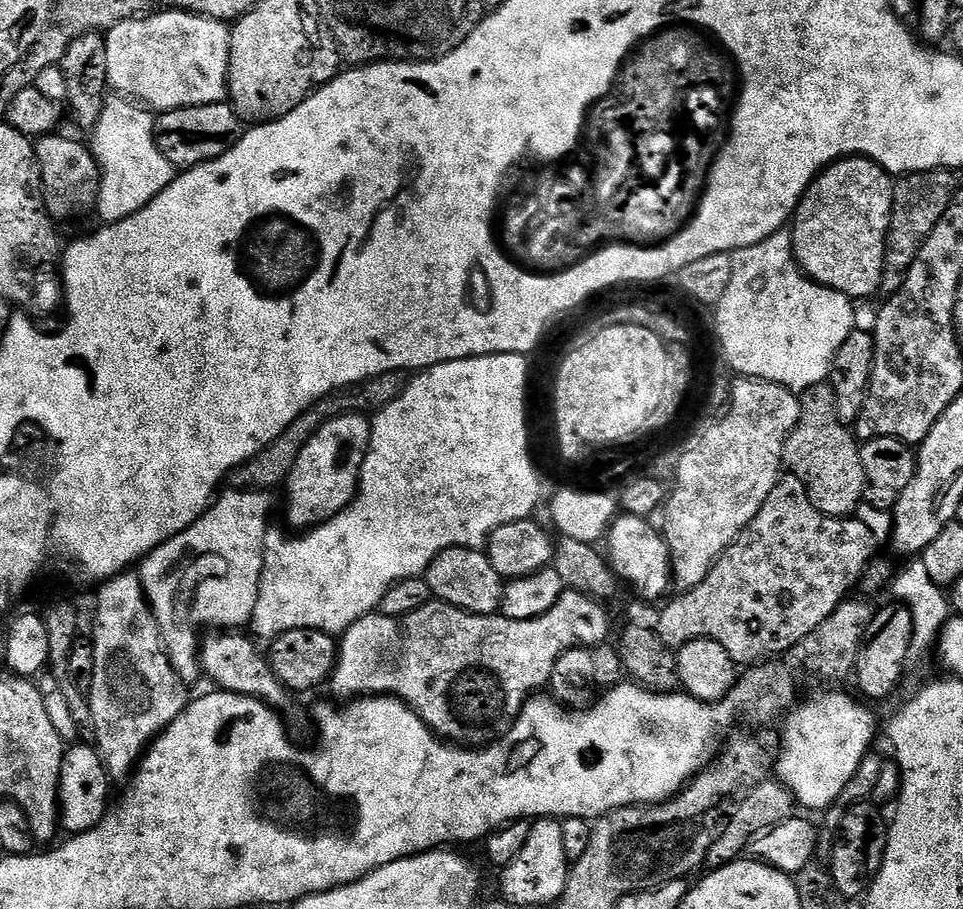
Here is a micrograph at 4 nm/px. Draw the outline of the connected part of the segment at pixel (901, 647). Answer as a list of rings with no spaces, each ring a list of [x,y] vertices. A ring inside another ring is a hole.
[[[892,602],[892,605],[880,609],[873,615],[870,626],[867,628],[866,634],[863,636],[863,642],[860,643],[858,658],[856,659],[856,671],[854,680],[858,682],[859,690],[866,696],[865,699],[882,700],[888,697],[898,686],[908,656],[912,654],[912,638],[913,638],[913,615],[904,604]]]

